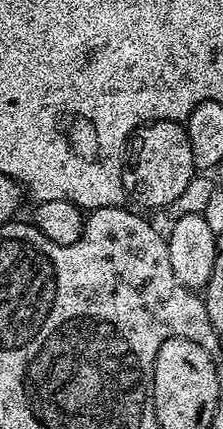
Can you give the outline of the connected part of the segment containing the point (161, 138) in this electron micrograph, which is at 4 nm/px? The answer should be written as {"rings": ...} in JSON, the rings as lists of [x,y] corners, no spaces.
{"rings":[[[151,120],[130,137],[124,165],[124,191],[133,205],[141,204],[136,205],[141,209],[164,208],[167,204],[169,207],[175,205],[182,190],[193,187],[192,175],[196,171],[187,127],[178,120]]]}

